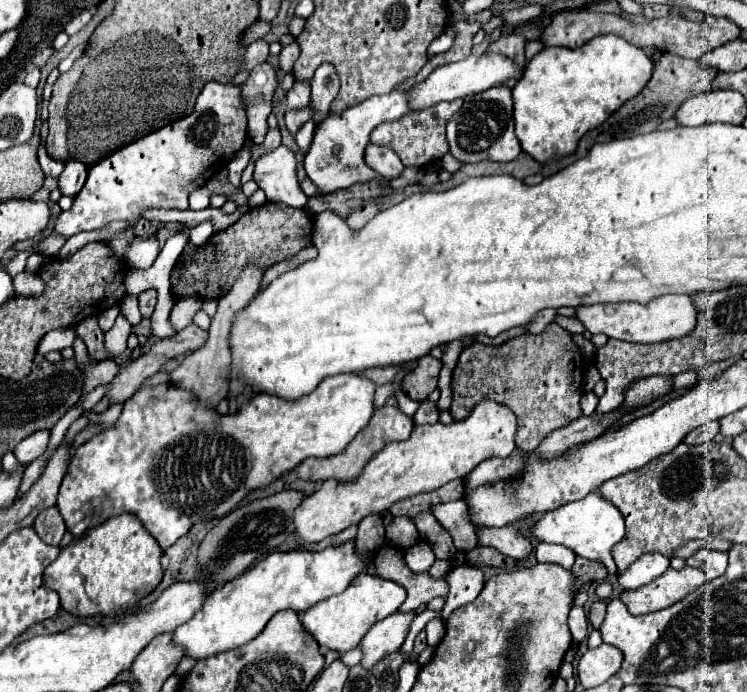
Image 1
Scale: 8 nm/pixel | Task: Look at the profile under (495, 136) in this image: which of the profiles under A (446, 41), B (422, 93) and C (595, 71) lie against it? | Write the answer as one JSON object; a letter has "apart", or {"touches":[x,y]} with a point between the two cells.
{"A":"apart","B":{"touches":[490,88]},"C":{"touches":[514,121]}}

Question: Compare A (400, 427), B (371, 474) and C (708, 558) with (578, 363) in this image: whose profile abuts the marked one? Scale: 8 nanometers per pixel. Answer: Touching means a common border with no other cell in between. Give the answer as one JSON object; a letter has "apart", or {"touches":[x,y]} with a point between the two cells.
{"A":"apart","B":{"touches":[499,404]},"C":"apart"}

